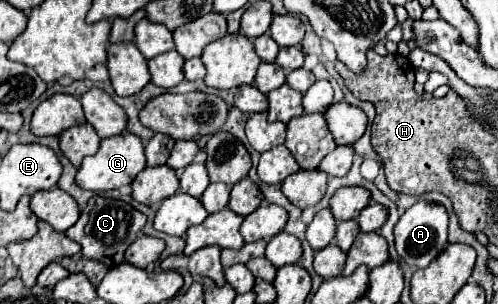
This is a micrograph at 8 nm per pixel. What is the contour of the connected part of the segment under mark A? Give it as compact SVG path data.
M418 201L410 209L406 209L400 217L400 221L394 227L394 241L396 241L396 251L402 257L404 263L408 263L412 269L426 267L432 259L442 253L448 245L448 213L442 205L436 203L426 203Z

